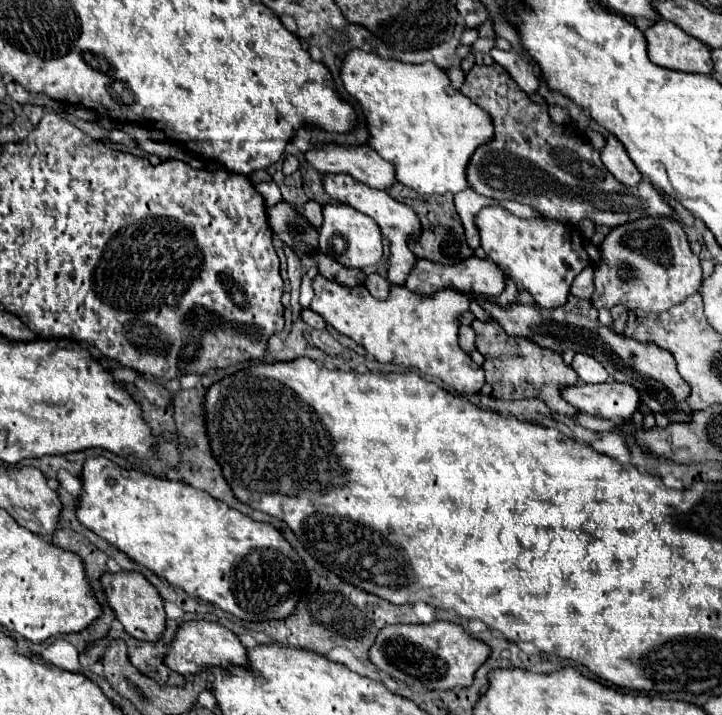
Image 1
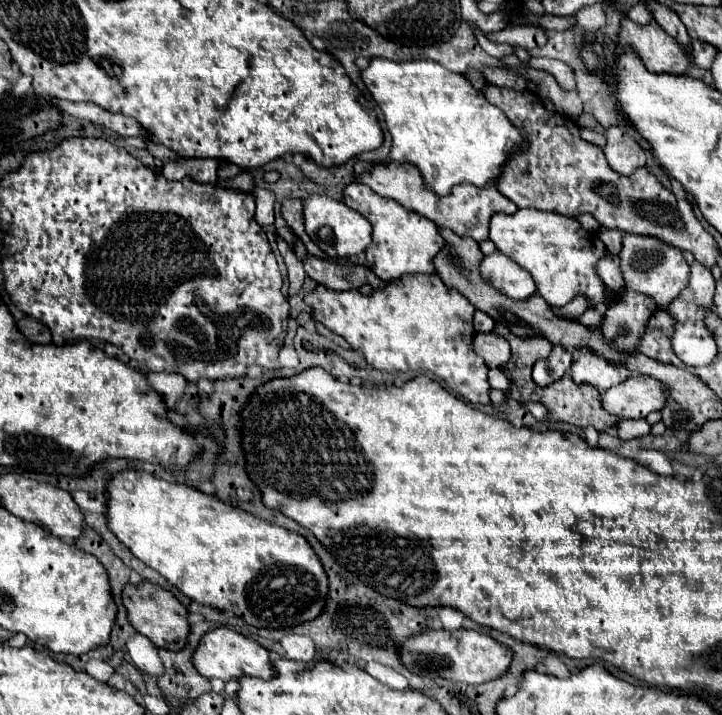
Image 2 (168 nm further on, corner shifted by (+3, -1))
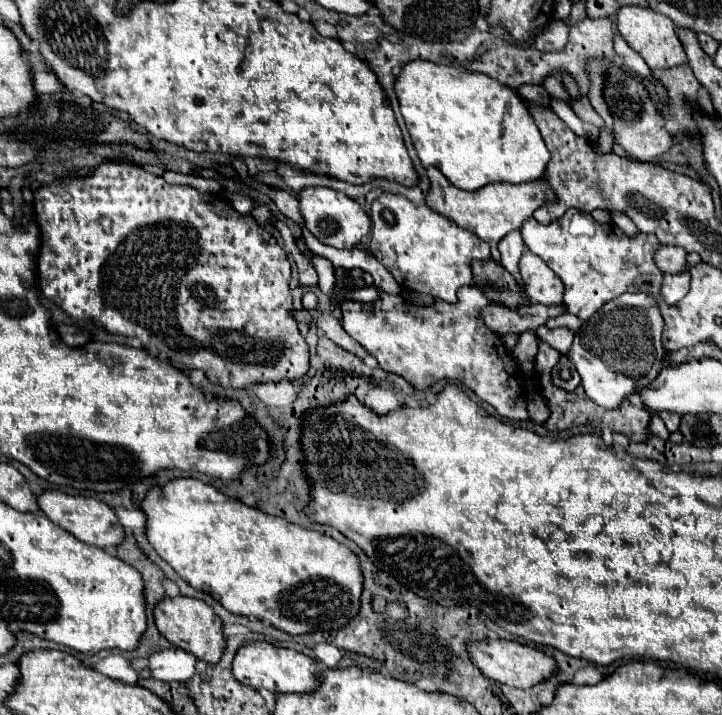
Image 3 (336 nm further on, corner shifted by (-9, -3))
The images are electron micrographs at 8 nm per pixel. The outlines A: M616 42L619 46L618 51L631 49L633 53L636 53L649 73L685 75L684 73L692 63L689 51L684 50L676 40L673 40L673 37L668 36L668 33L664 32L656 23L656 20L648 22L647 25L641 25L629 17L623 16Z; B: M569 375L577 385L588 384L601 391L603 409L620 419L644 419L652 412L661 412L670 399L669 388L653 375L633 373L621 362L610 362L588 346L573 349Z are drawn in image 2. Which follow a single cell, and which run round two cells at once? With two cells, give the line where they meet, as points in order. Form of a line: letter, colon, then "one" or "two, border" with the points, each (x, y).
A: one
B: two, border (633, 374), (617, 384), (601, 392)

